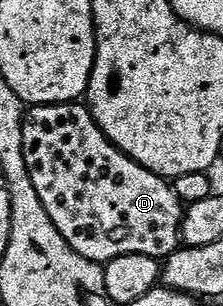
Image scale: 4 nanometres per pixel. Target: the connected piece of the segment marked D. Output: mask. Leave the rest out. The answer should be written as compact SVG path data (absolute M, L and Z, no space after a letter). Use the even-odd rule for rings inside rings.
M83 102L41 103L29 106L24 113L22 153L26 157L26 169L30 169L30 181L34 181L34 190L38 192L38 197L42 201L44 208L46 208L50 221L54 221L54 229L58 229L58 233L62 233L62 237L66 237L66 245L70 245L70 249L74 249L74 253L86 257L91 263L103 265L114 261L114 257L126 257L130 253L142 253L142 257L154 257L163 261L180 250L182 246L180 226L184 220L186 207L176 196L175 186L169 180L163 179L162 176L150 173L150 169L138 165L138 161L134 161L129 155L124 155L118 150L108 140L106 133L102 133L100 126L93 121L91 111L88 110Z

